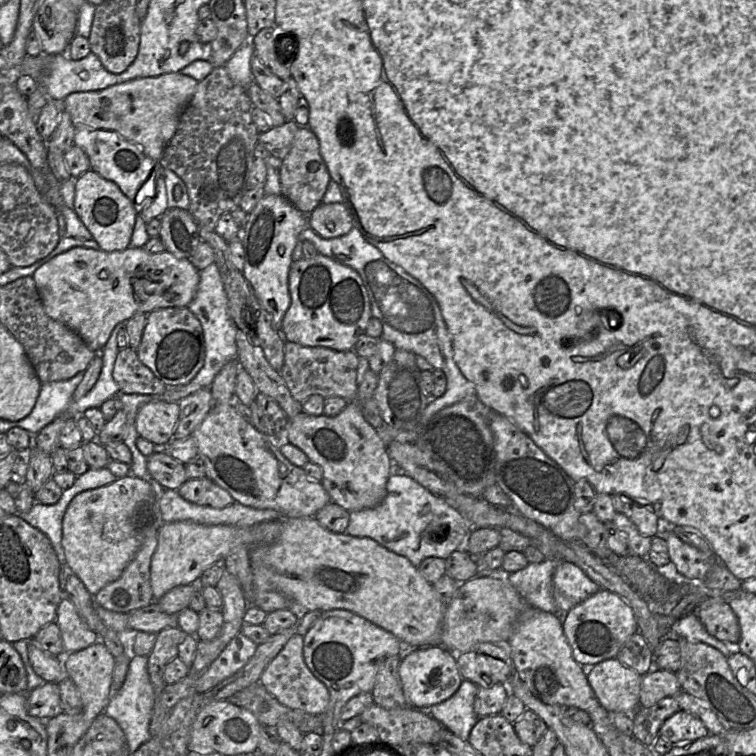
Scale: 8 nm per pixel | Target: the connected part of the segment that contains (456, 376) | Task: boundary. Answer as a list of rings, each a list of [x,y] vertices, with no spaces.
[[[307,226],[300,237],[303,242],[311,241],[319,254],[357,271],[370,299],[372,317],[382,323],[382,339],[393,344],[396,349],[423,357],[434,369],[445,373],[447,390],[441,397],[429,400],[421,417],[421,429],[439,410],[476,396],[474,384],[466,379],[454,361],[451,335],[436,299],[417,279],[389,261],[377,247],[363,238],[356,226],[347,234],[330,239],[320,237]]]

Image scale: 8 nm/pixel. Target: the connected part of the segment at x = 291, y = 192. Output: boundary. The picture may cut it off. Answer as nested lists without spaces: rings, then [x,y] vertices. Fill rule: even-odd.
[[[301,126],[294,135],[290,151],[281,160],[282,195],[302,213],[309,214],[322,203],[330,179],[330,173],[321,155],[318,138],[308,126]]]

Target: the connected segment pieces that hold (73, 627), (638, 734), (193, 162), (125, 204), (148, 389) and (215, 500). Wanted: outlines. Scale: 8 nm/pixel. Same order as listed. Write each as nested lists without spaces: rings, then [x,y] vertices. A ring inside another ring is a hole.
[[[67,598],[60,602],[55,622],[61,631],[65,654],[85,649],[99,640],[98,634],[88,628]]]
[[[665,697],[647,708],[640,708],[630,714],[633,716],[633,736],[642,744],[651,747],[659,736],[663,722],[680,710],[675,697]]]
[[[225,67],[213,68],[198,82],[192,99],[180,116],[177,130],[159,161],[163,168],[173,171],[186,185],[190,201],[188,211],[200,229],[214,231],[220,216],[240,207],[241,200],[248,191],[248,176],[260,134],[252,121],[252,106],[247,90],[231,80]]]
[[[93,170],[75,179],[73,210],[91,233],[99,248],[105,252],[123,251],[130,245],[137,212],[120,188]]]
[[[128,347],[119,350],[112,376],[119,393],[161,395],[167,386],[158,379],[137,357],[136,350]]]
[[[208,477],[188,479],[177,491],[186,501],[201,506],[222,509],[235,502],[226,490]]]

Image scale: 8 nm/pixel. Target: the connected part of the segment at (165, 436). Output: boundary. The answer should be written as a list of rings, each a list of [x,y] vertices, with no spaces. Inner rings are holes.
[[[153,399],[137,409],[136,431],[154,445],[166,445],[173,439],[178,415],[178,403]]]

